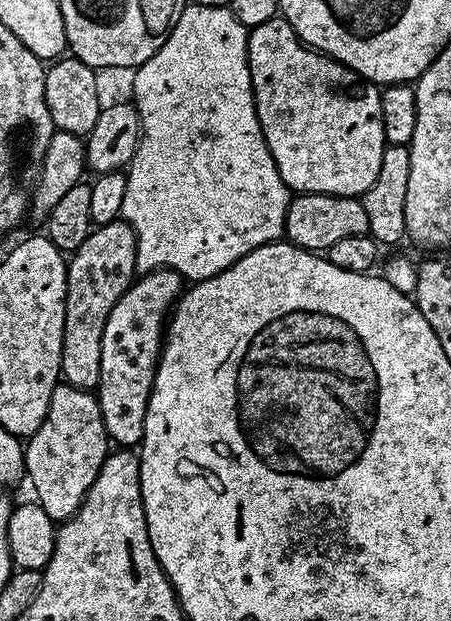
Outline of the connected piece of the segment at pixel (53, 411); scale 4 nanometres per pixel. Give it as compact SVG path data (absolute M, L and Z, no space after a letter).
M58 385L52 392L44 424L30 435L24 453L25 477L34 485L33 497L55 524L65 522L82 507L88 488L92 488L108 453L108 439L97 397L88 390Z

